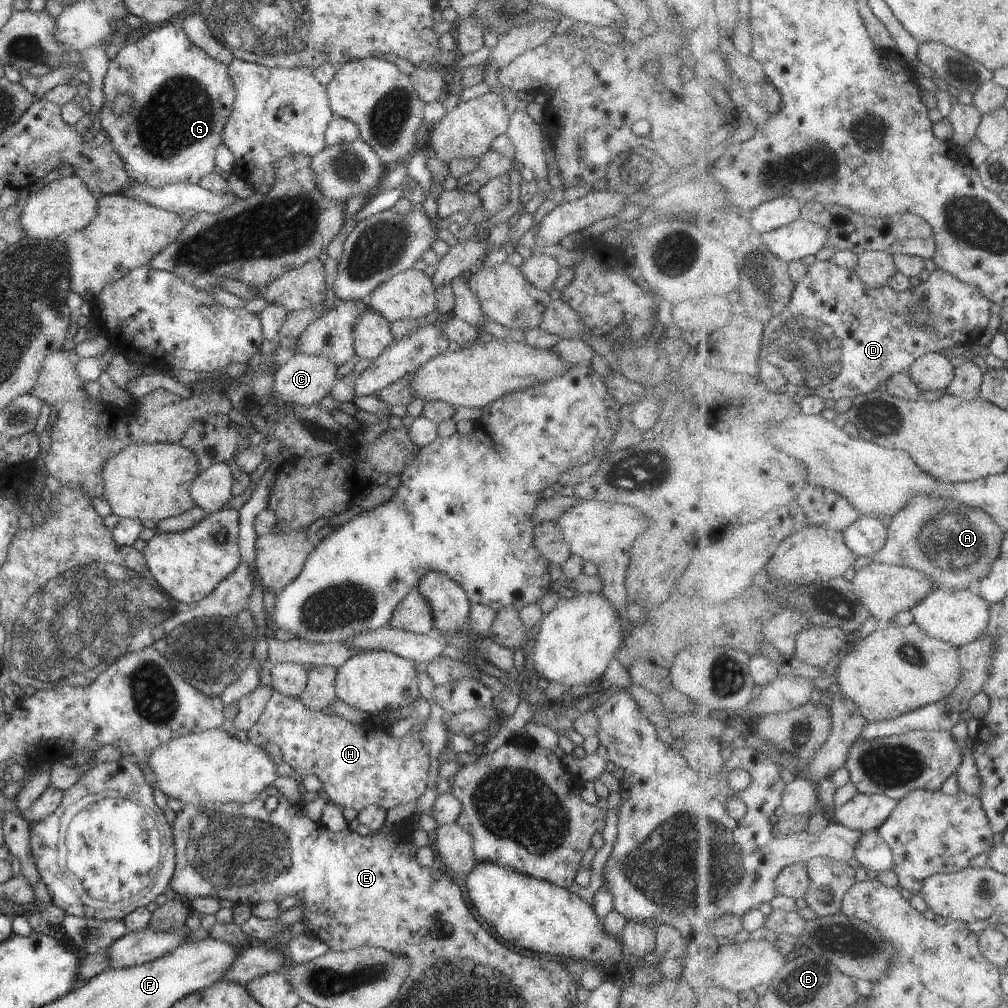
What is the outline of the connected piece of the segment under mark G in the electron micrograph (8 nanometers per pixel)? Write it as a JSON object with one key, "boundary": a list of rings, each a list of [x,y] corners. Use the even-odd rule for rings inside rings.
{"boundary":[[[163,23],[140,40],[123,44],[116,56],[108,60],[103,82],[105,98],[99,110],[100,128],[107,133],[112,149],[124,162],[129,179],[149,186],[153,184],[155,188],[187,182],[197,185],[202,176],[213,171],[216,148],[222,142],[222,128],[231,114],[235,91],[227,65],[197,48],[182,28]],[[117,92],[128,93],[133,99],[129,110],[120,115],[111,107]]]}

